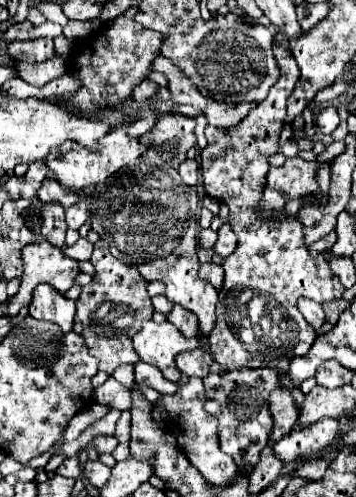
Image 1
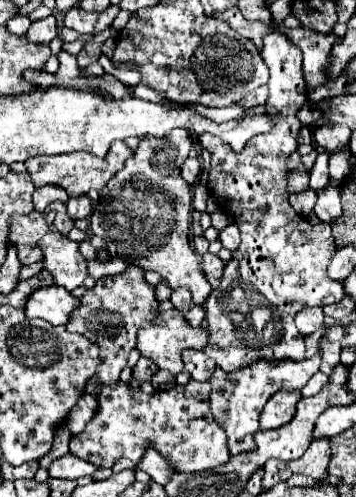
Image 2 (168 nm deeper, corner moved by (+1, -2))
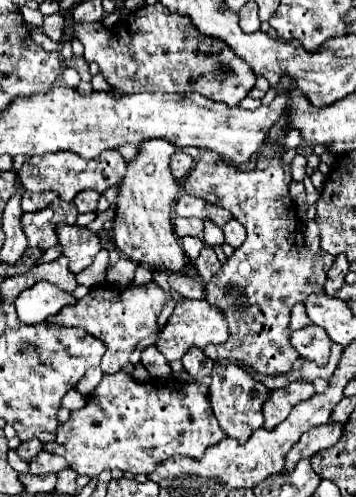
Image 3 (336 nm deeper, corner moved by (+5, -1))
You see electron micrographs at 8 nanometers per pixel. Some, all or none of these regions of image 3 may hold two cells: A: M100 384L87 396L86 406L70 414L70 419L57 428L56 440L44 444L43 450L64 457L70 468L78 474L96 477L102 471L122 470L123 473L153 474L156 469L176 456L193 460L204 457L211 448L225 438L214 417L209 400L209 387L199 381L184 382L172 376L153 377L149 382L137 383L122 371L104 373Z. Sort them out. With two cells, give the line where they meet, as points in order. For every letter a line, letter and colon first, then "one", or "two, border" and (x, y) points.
A: one

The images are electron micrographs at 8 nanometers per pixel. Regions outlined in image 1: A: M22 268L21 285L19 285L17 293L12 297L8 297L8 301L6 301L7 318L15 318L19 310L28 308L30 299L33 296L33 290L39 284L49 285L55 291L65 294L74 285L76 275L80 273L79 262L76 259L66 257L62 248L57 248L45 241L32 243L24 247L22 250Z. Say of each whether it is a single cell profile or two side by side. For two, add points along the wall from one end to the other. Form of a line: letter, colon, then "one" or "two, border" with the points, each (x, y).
A: one

